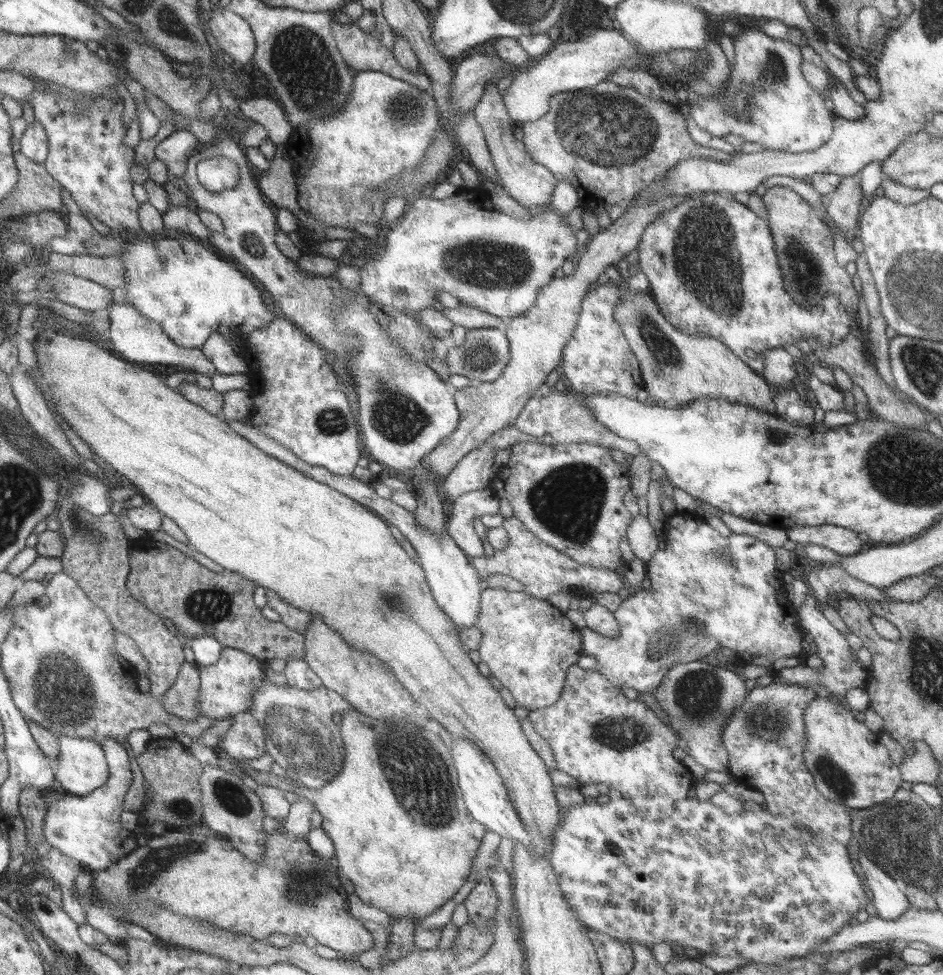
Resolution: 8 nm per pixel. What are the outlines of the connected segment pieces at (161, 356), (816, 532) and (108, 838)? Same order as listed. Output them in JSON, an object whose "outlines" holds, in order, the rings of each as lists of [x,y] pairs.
{"outlines":[[[[119,299],[108,309],[110,312],[110,329],[105,338],[110,340],[110,346],[115,354],[129,363],[160,364],[182,367],[186,372],[199,373],[206,377],[212,377],[217,373],[216,366],[199,349],[184,349],[174,343],[163,331],[156,321],[141,316],[129,302]]],[[[834,524],[789,527],[787,534],[792,542],[817,544],[842,555],[857,555],[865,543],[857,532]]],[[[106,738],[102,746],[108,758],[110,772],[108,785],[105,788],[98,788],[90,795],[77,796],[68,793],[61,800],[50,802],[42,823],[44,841],[62,854],[79,860],[91,871],[106,870],[122,859],[122,856],[132,853],[132,850],[136,851],[136,840],[120,824],[124,794],[132,780],[130,758],[124,747],[116,748],[118,746],[116,739]]]]}

